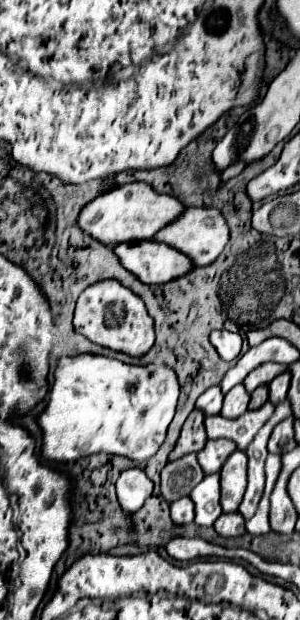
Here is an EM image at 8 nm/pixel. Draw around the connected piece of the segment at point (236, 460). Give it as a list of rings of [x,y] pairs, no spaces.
[[[235,450],[223,468],[221,476],[221,508],[223,512],[235,512],[243,500],[247,486],[247,456],[241,450]]]

